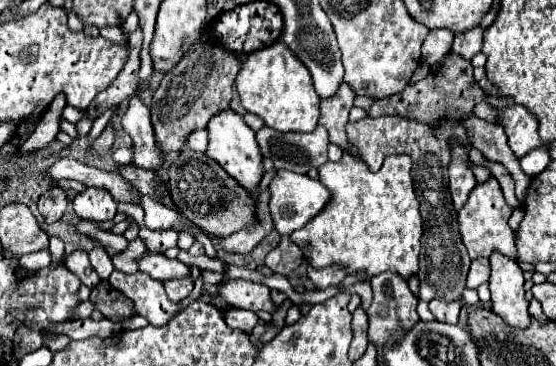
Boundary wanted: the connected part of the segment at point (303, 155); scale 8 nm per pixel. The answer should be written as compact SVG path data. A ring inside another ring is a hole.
M318 125L312 133L280 133L264 127L256 133L262 155L274 161L276 169L308 173L328 161L328 133Z

